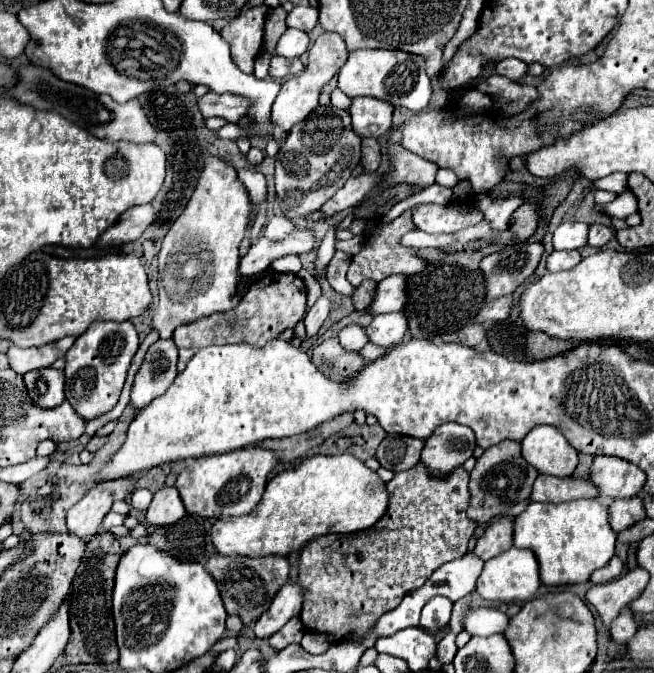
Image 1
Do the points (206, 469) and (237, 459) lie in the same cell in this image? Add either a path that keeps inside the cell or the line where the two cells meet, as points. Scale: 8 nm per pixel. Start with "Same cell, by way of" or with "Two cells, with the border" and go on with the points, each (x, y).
Same cell, by way of (223, 472)

